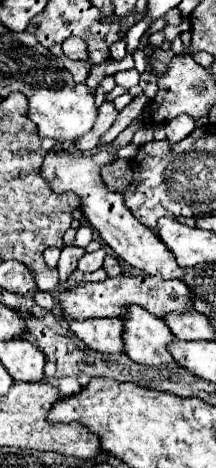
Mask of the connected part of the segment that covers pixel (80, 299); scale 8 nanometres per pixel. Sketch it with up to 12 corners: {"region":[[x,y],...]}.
{"region":[[121,275],[59,295],[63,317],[189,311],[183,281]]}

